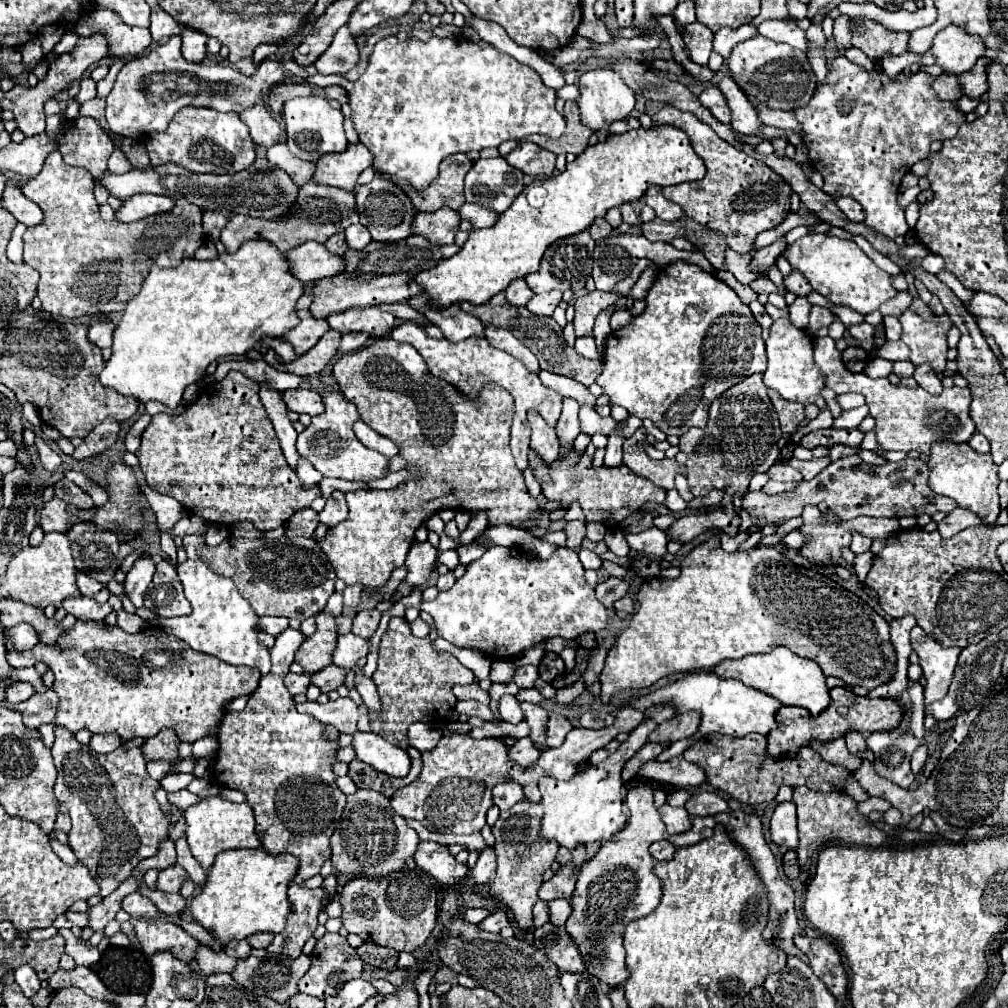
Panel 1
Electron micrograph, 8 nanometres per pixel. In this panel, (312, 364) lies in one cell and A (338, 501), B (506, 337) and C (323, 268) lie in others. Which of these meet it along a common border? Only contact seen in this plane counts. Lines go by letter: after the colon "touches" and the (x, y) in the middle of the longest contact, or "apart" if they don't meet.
A: apart
B: apart
C: apart

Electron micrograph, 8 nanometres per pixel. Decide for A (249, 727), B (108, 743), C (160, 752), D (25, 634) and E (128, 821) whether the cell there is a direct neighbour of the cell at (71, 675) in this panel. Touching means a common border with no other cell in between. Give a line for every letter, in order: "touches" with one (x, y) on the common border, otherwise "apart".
A: touches (257, 686)
B: touches (110, 732)
C: touches (162, 729)
D: touches (23, 650)
E: touches (65, 729)

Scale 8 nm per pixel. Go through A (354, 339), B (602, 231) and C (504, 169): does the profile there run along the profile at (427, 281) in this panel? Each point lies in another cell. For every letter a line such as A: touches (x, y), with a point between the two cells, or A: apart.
A: apart
B: touches (593, 220)
C: touches (513, 202)

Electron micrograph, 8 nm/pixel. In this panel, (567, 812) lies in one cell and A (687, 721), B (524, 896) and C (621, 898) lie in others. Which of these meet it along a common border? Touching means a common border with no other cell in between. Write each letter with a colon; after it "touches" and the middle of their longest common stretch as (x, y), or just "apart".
A: touches (651, 732)
B: touches (540, 826)
C: touches (625, 822)

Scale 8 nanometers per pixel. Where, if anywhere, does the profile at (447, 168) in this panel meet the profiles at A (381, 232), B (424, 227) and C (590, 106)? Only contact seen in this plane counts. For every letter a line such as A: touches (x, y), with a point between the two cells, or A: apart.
A: touches (406, 194)
B: touches (438, 209)
C: apart

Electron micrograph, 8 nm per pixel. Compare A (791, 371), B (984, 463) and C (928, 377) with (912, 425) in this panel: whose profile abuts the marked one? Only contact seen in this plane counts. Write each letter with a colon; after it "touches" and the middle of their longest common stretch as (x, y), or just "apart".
A: touches (816, 363)
B: touches (945, 439)
C: touches (929, 391)

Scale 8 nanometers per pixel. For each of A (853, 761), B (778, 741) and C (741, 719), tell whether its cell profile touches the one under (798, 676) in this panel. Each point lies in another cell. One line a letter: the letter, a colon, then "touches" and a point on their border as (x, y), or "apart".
A: apart
B: touches (808, 709)
C: touches (749, 686)

